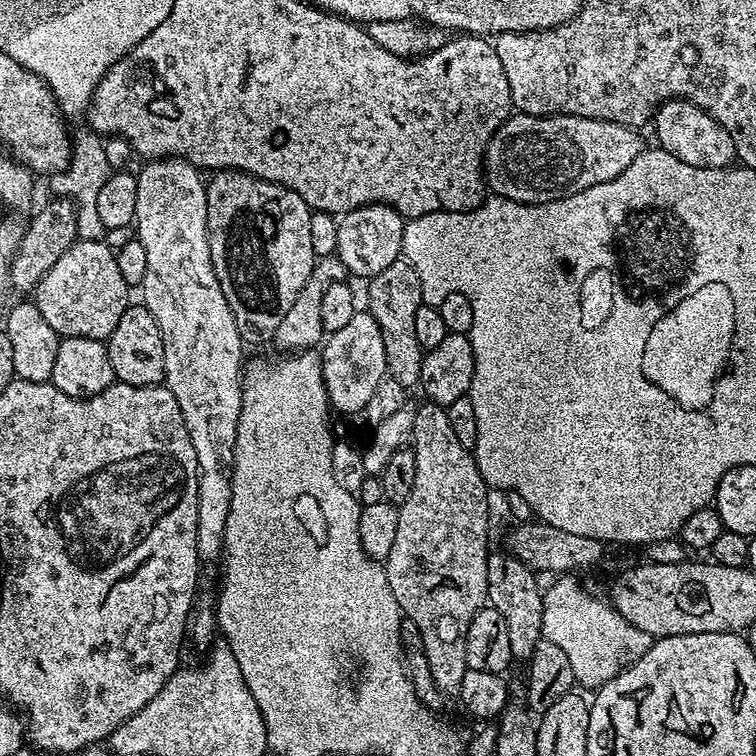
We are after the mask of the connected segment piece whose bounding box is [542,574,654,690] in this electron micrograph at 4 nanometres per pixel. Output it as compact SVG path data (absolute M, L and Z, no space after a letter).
M564 574L553 579L556 581L549 588L547 585L543 589L543 639L554 642L554 646L559 646L565 652L579 687L595 690L642 658L654 640L638 626L626 622L607 599L599 600L586 589L580 588L576 578L575 575Z

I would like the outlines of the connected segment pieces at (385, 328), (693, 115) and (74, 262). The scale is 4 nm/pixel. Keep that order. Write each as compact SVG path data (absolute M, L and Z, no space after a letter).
M401 258L386 266L382 274L371 277L367 284L366 310L378 324L378 330L382 332L382 346L386 346L387 375L394 383L401 384L404 388L415 389L420 382L425 354L425 349L420 347L418 338L414 335L414 318L420 305L424 303L418 274L412 264Z
M668 100L656 109L654 125L656 124L655 143L664 148L674 158L686 162L686 166L695 168L730 168L737 163L734 138L717 120L710 118L698 106L688 100Z
M81 240L76 243L50 266L50 270L40 280L40 285L34 290L34 303L42 318L50 322L50 327L62 338L74 340L103 340L107 341L109 334L118 326L118 318L128 308L130 303L130 285L126 278L122 278L122 273L118 271L116 252L113 251L104 240Z

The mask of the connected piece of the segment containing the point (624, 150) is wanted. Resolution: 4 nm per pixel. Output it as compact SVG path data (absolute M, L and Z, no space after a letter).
M513 114L493 134L484 151L482 171L487 187L501 200L549 204L618 178L642 151L640 135L627 124L585 116Z

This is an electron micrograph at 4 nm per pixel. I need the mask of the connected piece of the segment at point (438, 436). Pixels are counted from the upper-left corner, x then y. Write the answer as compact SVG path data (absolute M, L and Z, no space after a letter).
M424 402L421 408L417 407L415 409L416 421L412 427L412 438L410 441L410 447L413 452L416 453L416 461L418 462L418 467L414 470L414 494L478 494L478 480L484 480L482 474L478 470L476 465L475 455L466 447L462 446L462 442L458 442L458 437L455 436L454 430L450 426L450 418L448 417L447 407L434 404L431 402Z

